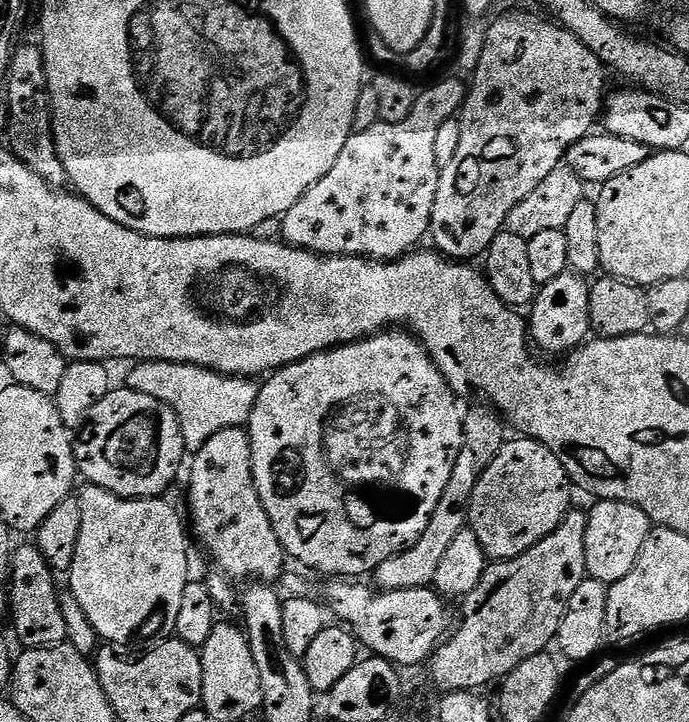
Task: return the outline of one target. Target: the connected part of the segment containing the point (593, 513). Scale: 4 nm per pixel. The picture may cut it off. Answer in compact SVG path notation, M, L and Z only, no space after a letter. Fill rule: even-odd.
M601 499L593 504L596 505L587 509L586 570L591 579L611 586L634 570L634 562L638 562L638 554L642 554L642 546L646 546L646 538L652 533L654 525L637 504Z

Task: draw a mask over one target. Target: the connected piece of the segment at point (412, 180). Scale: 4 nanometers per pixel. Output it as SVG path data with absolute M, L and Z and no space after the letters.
M440 80L437 84L432 84L428 89L421 91L417 95L414 102L414 110L410 110L410 118L406 118L402 122L390 122L375 124L370 126L370 130L362 130L361 132L353 131L349 136L346 146L342 146L342 154L338 154L338 158L334 162L334 166L330 166L330 170L318 182L314 182L314 186L310 186L310 190L306 190L306 194L302 194L302 198L298 198L298 202L294 202L294 206L290 206L290 210L284 213L282 217L281 237L283 243L292 245L293 248L304 248L307 252L316 252L319 256L367 256L373 260L391 261L393 258L399 258L405 252L413 249L420 239L429 235L432 226L432 211L434 210L434 198L438 190L438 178L440 177L441 165L437 164L434 158L434 142L438 135L438 130L447 122L453 119L464 107L464 97L466 95L465 81L460 80Z

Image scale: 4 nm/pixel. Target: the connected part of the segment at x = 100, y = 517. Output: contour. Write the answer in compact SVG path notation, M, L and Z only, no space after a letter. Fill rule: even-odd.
M85 483L84 489L79 489L78 499L82 506L82 530L78 530L78 550L74 550L74 562L72 569L66 573L68 580L67 587L74 594L74 598L78 598L78 606L82 606L86 618L90 618L90 626L94 626L94 630L99 634L101 641L107 642L112 646L124 646L128 639L159 610L160 607L175 610L178 602L182 602L182 590L186 590L186 586L190 583L188 576L188 540L190 544L190 536L186 531L186 524L180 521L180 516L167 504L164 498L149 498L146 500L125 500L123 496L115 496L112 492L102 490L98 486Z

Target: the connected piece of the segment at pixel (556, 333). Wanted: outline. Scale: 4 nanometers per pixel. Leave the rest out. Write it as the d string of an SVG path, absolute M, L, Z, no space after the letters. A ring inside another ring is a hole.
M571 270L558 274L558 278L539 285L536 299L530 305L530 311L532 317L529 315L526 323L531 343L535 347L537 344L544 352L561 352L561 354L580 347L593 331L590 322L589 281Z

